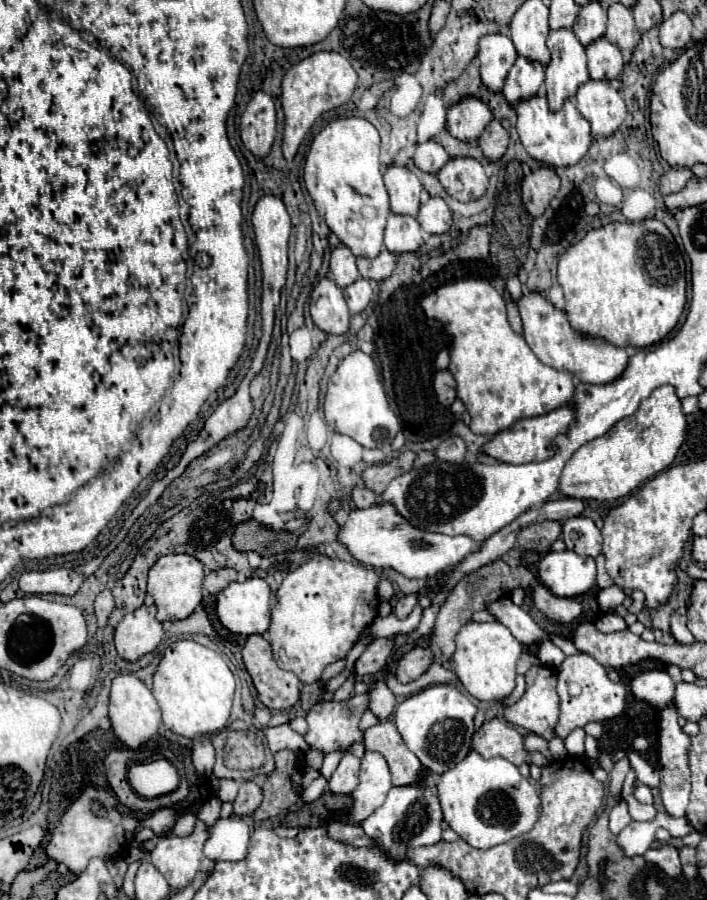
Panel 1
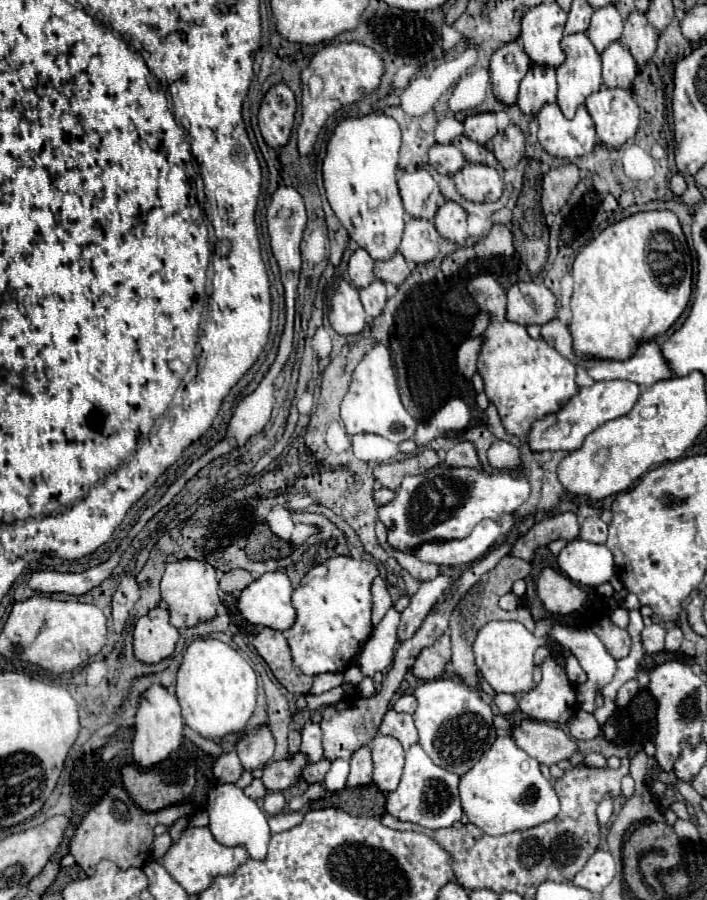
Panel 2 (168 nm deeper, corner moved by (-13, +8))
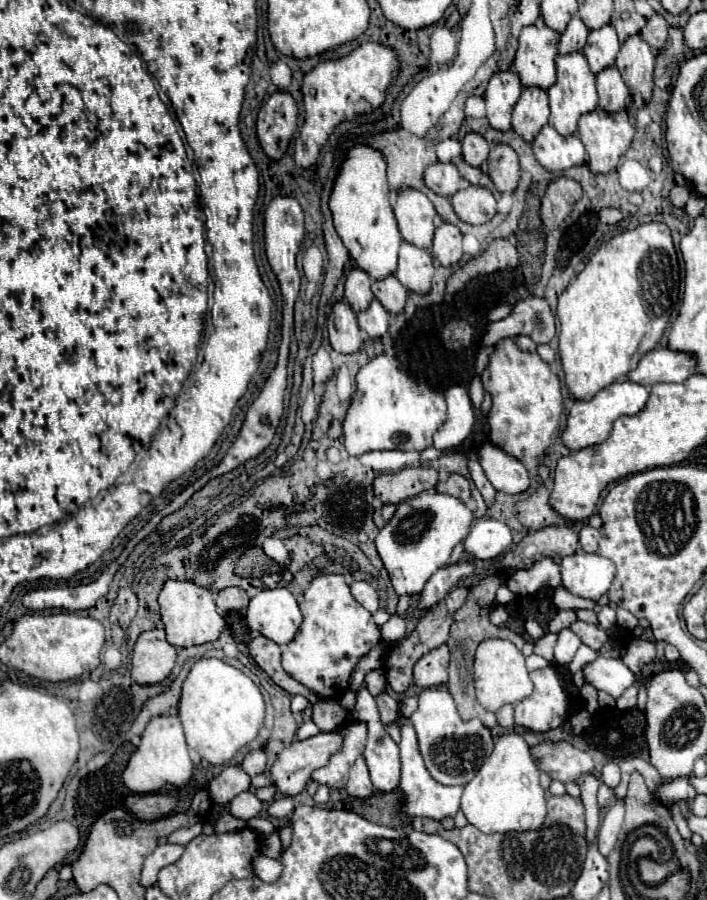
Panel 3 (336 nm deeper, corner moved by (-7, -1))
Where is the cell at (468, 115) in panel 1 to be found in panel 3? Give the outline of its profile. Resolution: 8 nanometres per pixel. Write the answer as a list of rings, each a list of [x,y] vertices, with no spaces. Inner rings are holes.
[[[467,133],[463,137],[463,159],[469,165],[481,167],[481,163],[487,159],[489,151],[491,151],[491,145],[479,133]]]

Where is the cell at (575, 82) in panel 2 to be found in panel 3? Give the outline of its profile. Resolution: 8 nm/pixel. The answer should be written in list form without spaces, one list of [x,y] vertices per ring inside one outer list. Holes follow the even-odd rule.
[[[567,53],[567,55],[557,55],[557,81],[553,87],[547,89],[549,93],[549,105],[551,105],[551,117],[549,123],[557,129],[561,135],[571,135],[577,131],[577,121],[583,113],[589,109],[597,107],[597,91],[595,91],[595,75],[589,69],[589,63],[583,53]]]

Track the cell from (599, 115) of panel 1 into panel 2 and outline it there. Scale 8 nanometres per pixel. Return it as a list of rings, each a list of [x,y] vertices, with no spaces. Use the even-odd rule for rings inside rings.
[[[601,86],[599,92],[595,92],[595,94],[591,94],[587,98],[585,106],[587,106],[589,116],[595,122],[595,130],[597,130],[599,142],[605,144],[609,150],[621,148],[627,140],[631,140],[637,134],[637,128],[639,128],[639,106],[637,106],[631,90]]]

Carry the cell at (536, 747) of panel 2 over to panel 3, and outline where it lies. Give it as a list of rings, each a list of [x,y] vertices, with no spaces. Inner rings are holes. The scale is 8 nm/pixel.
[[[545,739],[543,743],[531,747],[531,755],[541,771],[549,773],[551,779],[557,779],[561,783],[577,781],[579,775],[595,771],[589,753],[573,747],[567,741]]]

